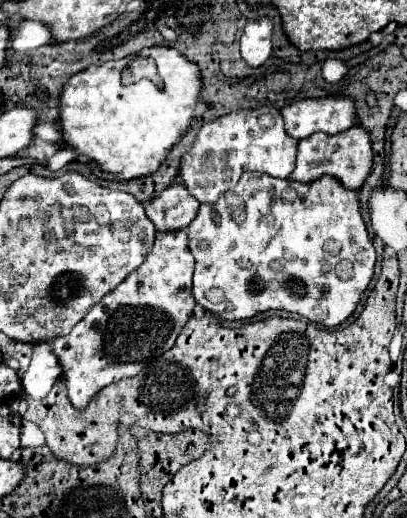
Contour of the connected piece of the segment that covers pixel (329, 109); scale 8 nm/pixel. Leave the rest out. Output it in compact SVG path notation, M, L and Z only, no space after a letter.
M307 98L281 108L285 132L295 140L305 140L315 132L337 134L353 126L353 100Z

